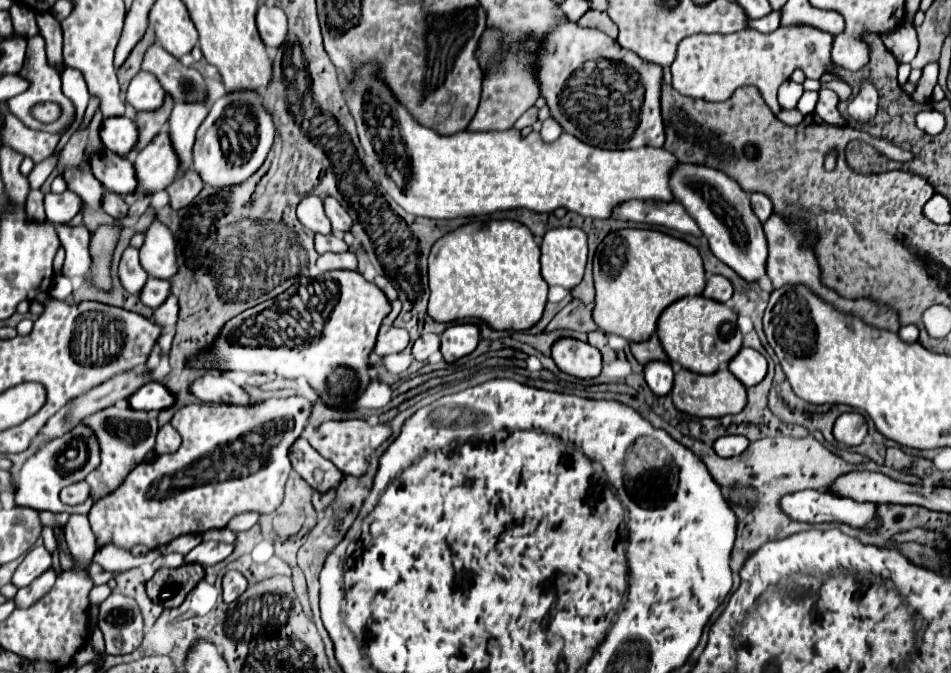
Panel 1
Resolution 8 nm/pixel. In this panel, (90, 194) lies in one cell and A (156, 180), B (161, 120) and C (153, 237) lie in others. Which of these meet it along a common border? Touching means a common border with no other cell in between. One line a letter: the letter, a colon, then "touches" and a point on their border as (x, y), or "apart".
A: apart
B: apart
C: apart

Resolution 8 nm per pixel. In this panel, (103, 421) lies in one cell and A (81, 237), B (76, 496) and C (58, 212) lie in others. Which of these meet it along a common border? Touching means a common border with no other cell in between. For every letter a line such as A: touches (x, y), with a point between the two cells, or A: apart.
A: apart
B: touches (89, 486)
C: apart

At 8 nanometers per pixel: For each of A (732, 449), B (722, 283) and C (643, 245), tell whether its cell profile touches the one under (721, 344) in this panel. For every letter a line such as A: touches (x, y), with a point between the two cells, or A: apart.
A: apart
B: touches (714, 299)
C: touches (671, 303)

